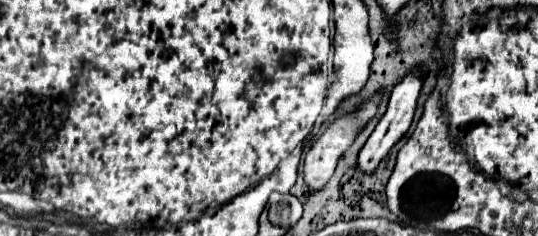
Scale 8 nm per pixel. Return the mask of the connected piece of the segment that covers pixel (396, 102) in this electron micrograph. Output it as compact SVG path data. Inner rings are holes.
M416 68L416 70L412 70L412 74L406 74L404 80L392 90L386 114L380 118L376 130L372 132L372 136L368 138L368 142L364 144L364 148L358 154L358 166L360 166L360 170L372 172L380 164L380 160L390 152L390 148L408 132L408 128L412 124L414 110L416 110L416 100L418 100L420 90L422 90L422 82L424 82L424 72L420 68Z

